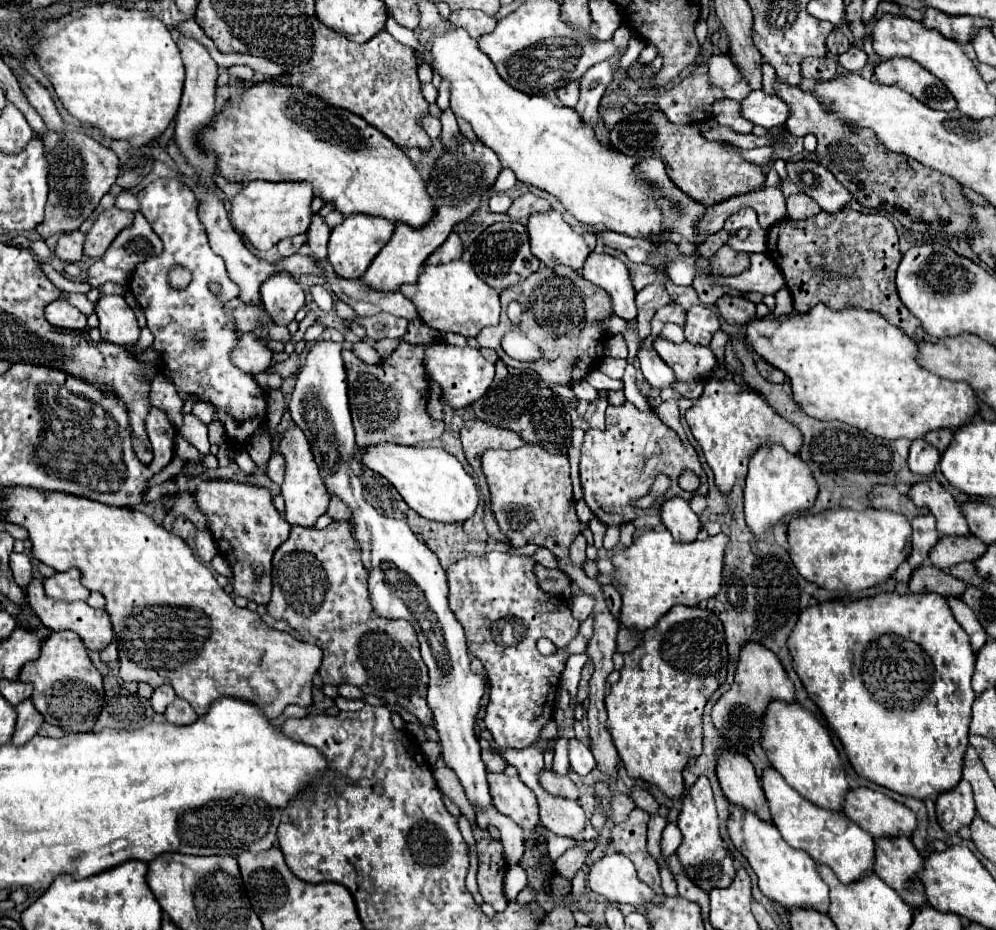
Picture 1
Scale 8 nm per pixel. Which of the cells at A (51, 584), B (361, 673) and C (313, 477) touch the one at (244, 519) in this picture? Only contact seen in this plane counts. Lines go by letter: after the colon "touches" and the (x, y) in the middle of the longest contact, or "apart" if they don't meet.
A: apart
B: touches (272, 564)
C: touches (286, 520)

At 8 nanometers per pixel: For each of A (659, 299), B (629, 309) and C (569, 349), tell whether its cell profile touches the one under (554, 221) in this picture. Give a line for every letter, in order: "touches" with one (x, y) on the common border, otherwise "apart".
A: apart
B: touches (584, 260)
C: touches (560, 264)

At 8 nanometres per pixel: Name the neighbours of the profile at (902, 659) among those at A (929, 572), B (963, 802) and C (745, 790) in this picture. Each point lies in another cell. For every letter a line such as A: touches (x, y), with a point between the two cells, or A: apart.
A: touches (928, 592)
B: touches (948, 790)
C: apart

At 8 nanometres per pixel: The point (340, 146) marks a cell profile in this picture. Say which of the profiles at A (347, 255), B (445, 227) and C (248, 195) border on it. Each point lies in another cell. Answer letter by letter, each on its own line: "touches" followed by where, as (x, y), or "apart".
A: touches (373, 215)
B: touches (428, 220)
C: touches (283, 180)

